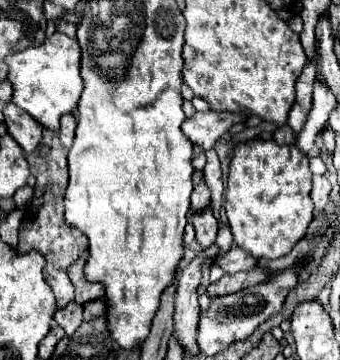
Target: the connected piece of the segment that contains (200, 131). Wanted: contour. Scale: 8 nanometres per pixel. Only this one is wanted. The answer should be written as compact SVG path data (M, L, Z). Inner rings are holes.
M197 112L195 116L187 118L183 124L183 134L191 140L193 146L199 146L201 150L211 150L215 142L229 130L231 124L237 122L235 114L223 114L223 112Z

